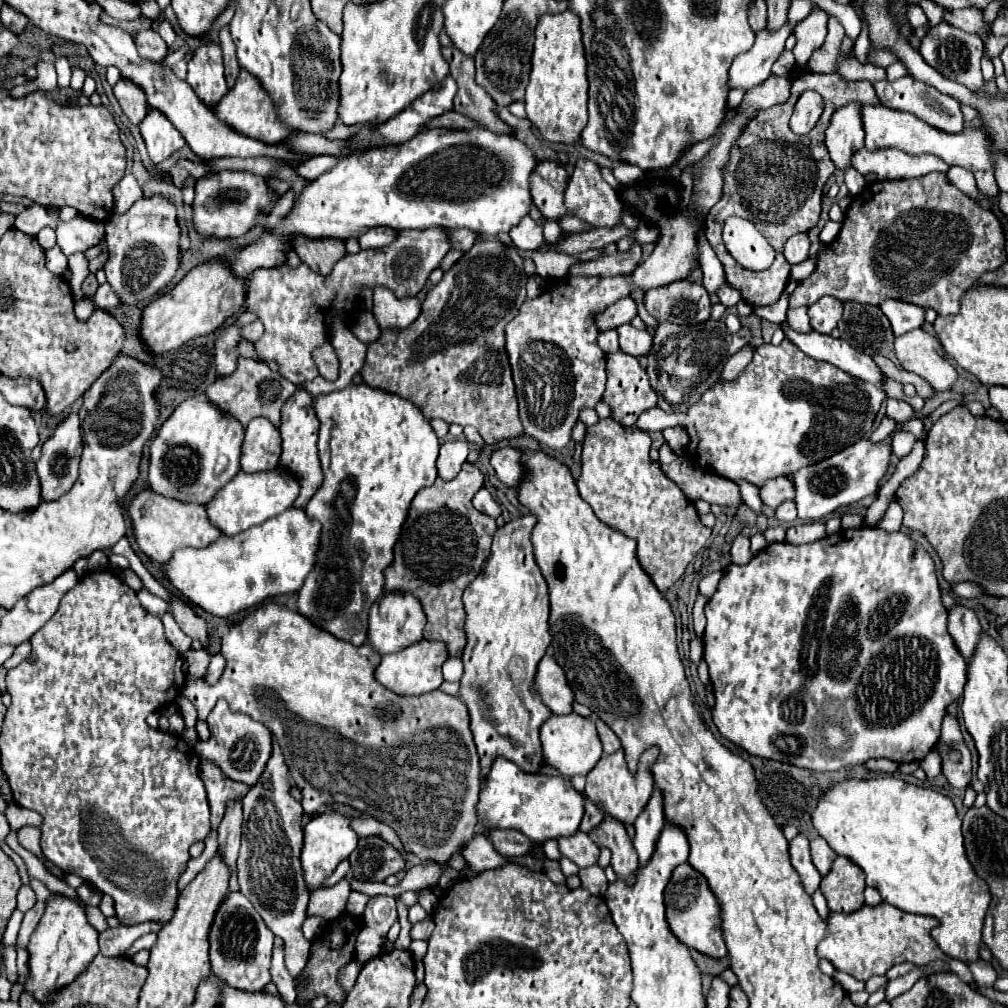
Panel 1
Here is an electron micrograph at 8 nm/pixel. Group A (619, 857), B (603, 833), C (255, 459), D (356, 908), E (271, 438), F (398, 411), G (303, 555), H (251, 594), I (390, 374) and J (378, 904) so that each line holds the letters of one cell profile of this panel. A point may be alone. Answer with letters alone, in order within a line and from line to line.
A B
C E
D
F
G H
I
J

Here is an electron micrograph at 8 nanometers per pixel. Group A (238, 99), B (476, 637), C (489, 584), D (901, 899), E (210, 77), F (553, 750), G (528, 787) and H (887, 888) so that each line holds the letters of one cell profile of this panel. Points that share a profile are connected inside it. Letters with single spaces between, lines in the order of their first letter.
A
B C
D H
E
F
G

